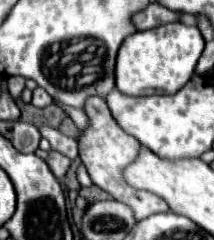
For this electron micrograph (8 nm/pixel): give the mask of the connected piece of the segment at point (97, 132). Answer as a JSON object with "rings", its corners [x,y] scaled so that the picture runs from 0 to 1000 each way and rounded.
{"rings":[[[411,413],[411,438],[393,446],[393,463],[421,479],[421,529],[383,554],[364,621],[374,621],[374,663],[402,696],[430,763],[458,771],[467,788],[486,788],[495,804],[514,804],[542,838],[570,838],[598,863],[617,863],[636,913],[682,913],[720,888],[785,879],[785,846],[766,829],[748,829],[738,813],[710,813],[701,796],[626,788],[579,746],[579,704],[636,671],[636,654],[673,621],[664,596],[636,588],[617,563],[598,563],[579,538],[561,538],[561,521],[523,488],[505,438],[486,429],[486,413]]]}

